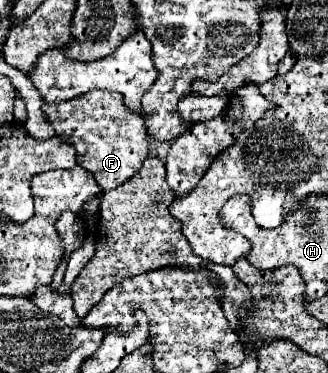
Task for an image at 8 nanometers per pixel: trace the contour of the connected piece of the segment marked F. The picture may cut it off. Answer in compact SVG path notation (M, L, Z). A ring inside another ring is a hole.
M96 90L76 96L68 102L44 104L42 112L54 126L56 136L76 148L78 164L88 170L102 190L112 190L128 182L150 154L150 138L140 112L132 112L120 94Z

